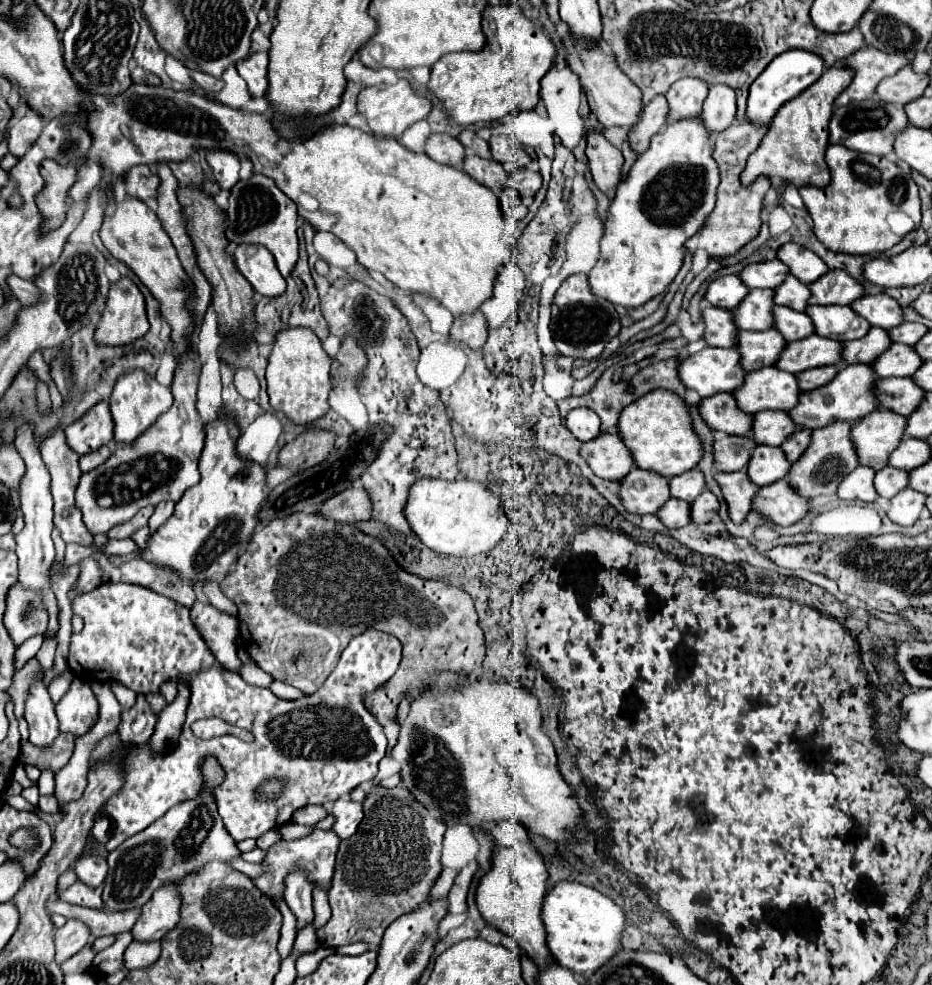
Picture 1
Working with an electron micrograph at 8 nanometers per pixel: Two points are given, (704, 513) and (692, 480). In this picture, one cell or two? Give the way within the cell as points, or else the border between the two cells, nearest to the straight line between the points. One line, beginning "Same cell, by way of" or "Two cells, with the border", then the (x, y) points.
Two cells, with the border (690, 504), (693, 503), (693, 501), (706, 488)

